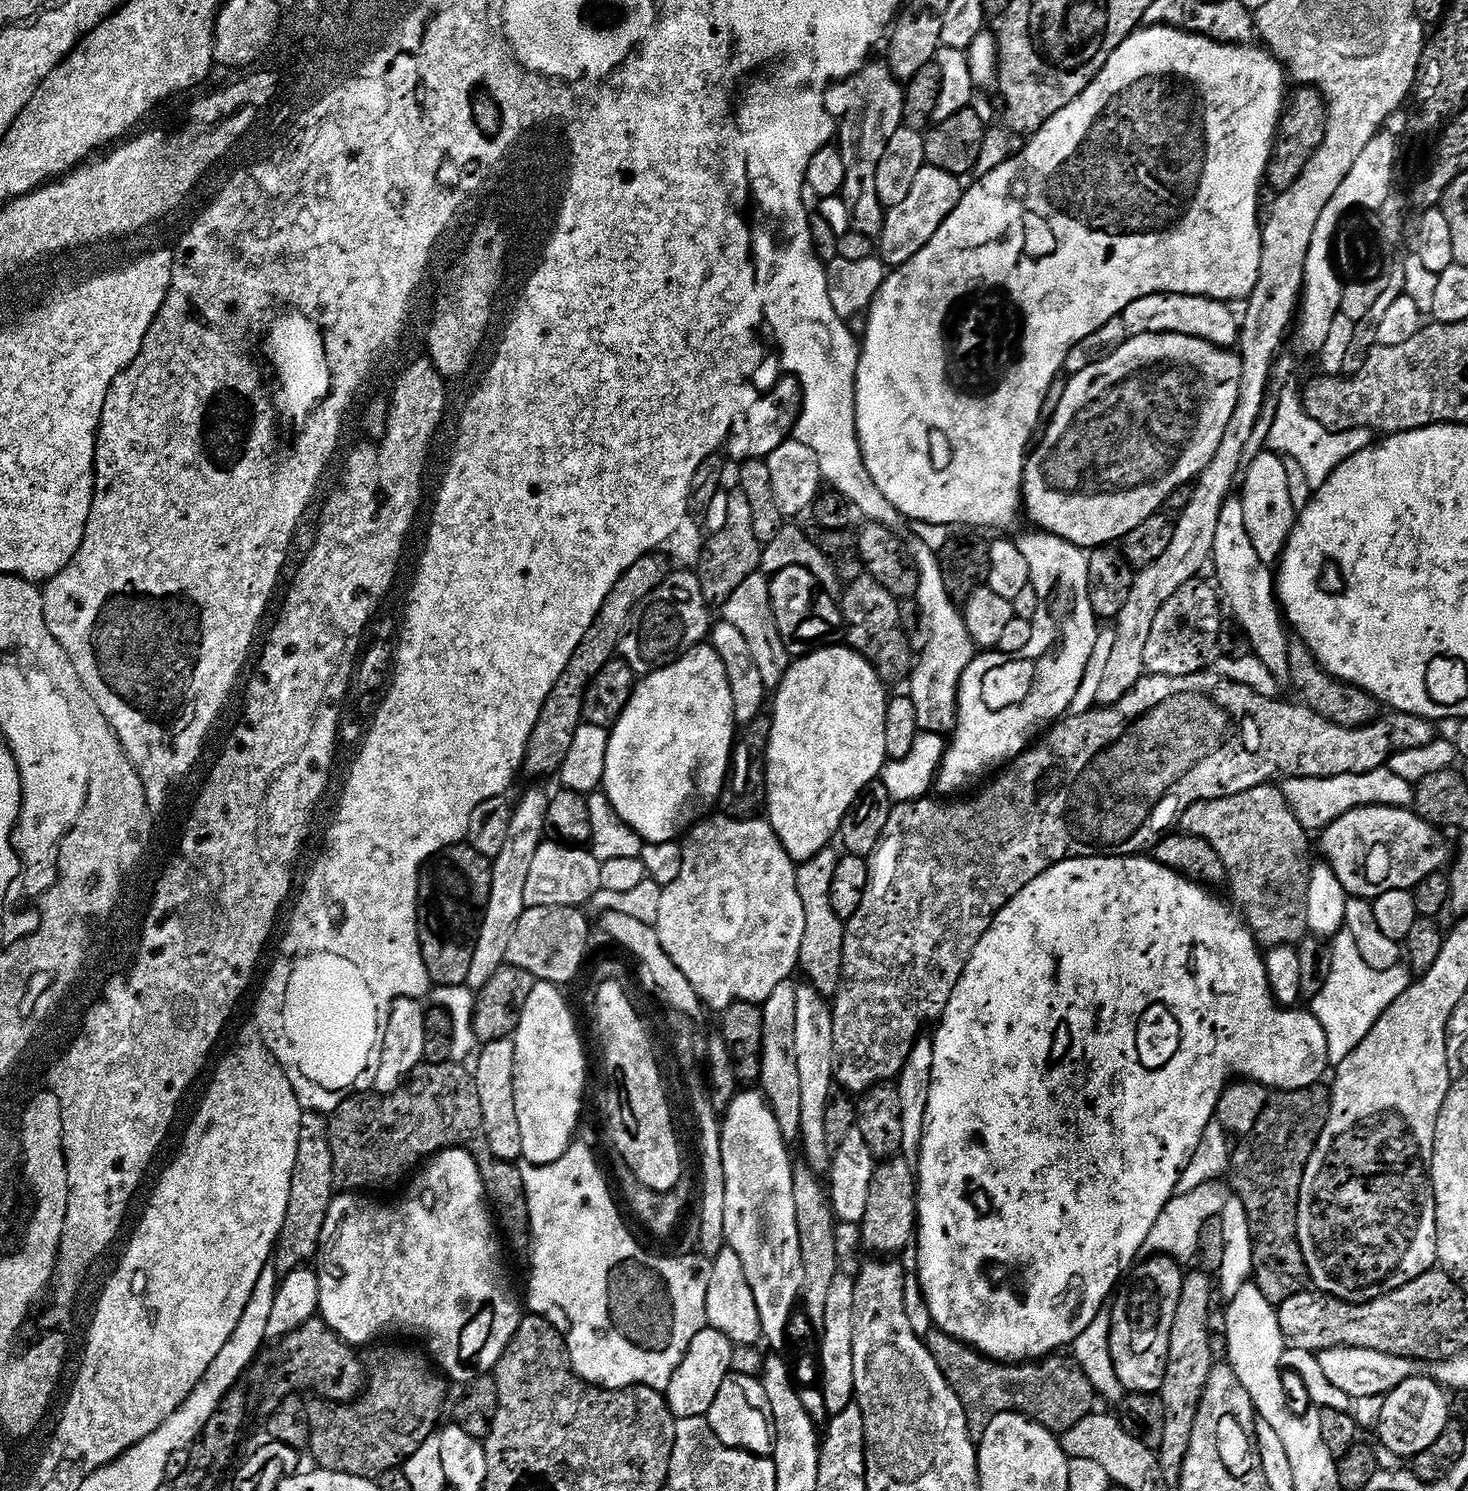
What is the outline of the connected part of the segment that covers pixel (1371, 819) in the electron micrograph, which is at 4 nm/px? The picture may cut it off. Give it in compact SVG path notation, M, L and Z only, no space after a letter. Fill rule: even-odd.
M1370 804L1350 810L1323 829L1323 859L1348 894L1372 898L1378 890L1408 888L1420 884L1422 878L1437 875L1450 860L1442 833L1415 810Z

